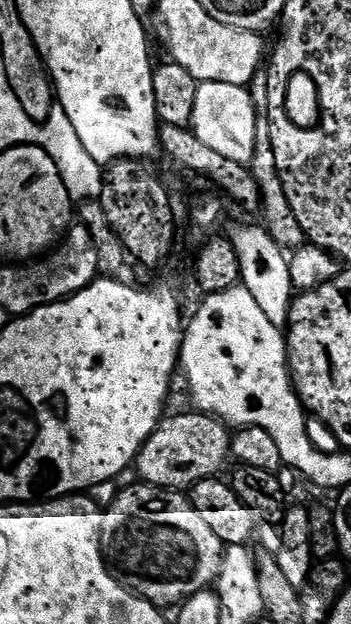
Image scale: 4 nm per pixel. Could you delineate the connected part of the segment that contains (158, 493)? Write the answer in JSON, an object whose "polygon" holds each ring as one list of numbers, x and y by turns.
{"polygon":[[137,484,120,490,113,500,112,507,104,510,100,551,104,554,109,570,120,579,127,590,153,602,156,606,167,608,180,606,199,590,209,589,217,581,224,566,225,544,202,520,198,508,194,508,191,497,179,490,167,490,161,486]]}

